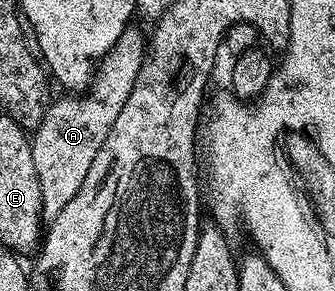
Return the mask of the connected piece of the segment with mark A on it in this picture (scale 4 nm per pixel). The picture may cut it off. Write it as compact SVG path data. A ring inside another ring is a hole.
M134 25L127 26L124 33L108 49L103 59L98 60L94 68L94 78L91 79L88 90L77 97L55 98L49 104L40 121L40 125L32 131L32 161L36 161L36 177L40 179L40 197L42 198L42 217L49 221L58 216L60 209L76 197L80 185L84 185L84 177L88 175L88 168L92 165L96 153L100 153L100 145L104 145L104 137L112 129L116 117L120 117L120 109L124 109L124 101L128 101L128 93L132 93L132 85L136 85L136 77L142 68L144 58L144 35L134 28Z

